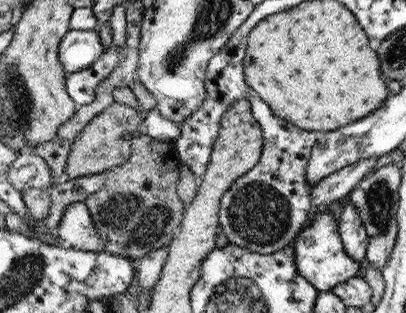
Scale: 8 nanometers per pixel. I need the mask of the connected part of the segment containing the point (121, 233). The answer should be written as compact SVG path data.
M146 134L132 139L132 155L125 162L106 173L104 186L96 193L89 195L85 203L90 208L90 214L100 238L104 239L104 252L138 260L156 249L170 245L184 220L186 207L178 194L183 162L180 161L174 143L162 142Z

